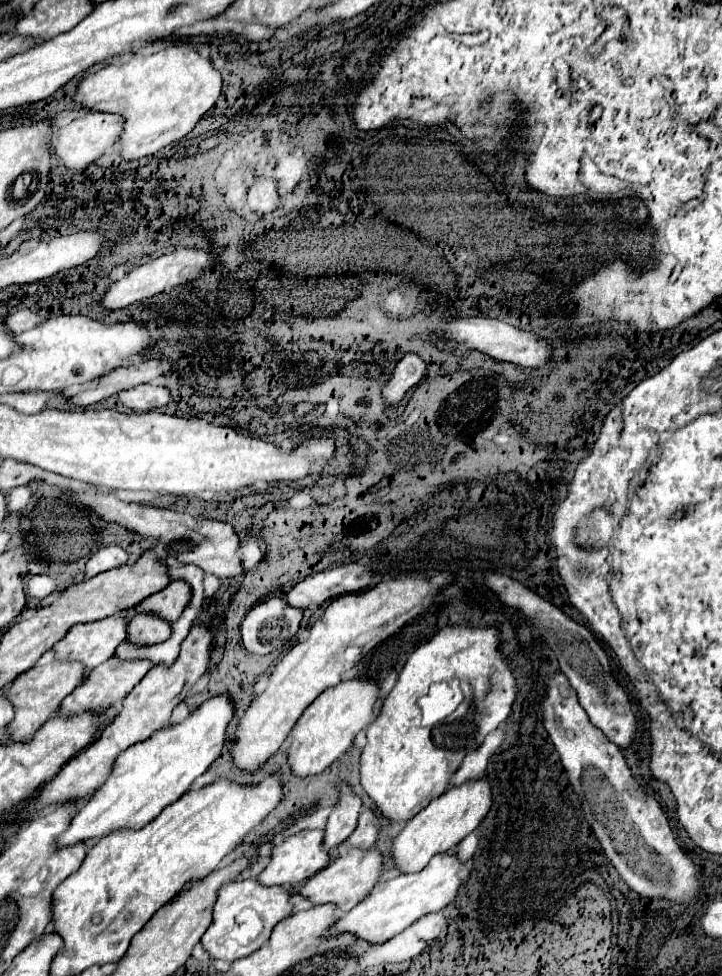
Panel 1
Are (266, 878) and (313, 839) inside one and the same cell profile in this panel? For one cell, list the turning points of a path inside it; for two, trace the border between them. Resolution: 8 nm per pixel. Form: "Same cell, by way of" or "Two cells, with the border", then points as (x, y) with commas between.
Same cell, by way of (279, 878)

